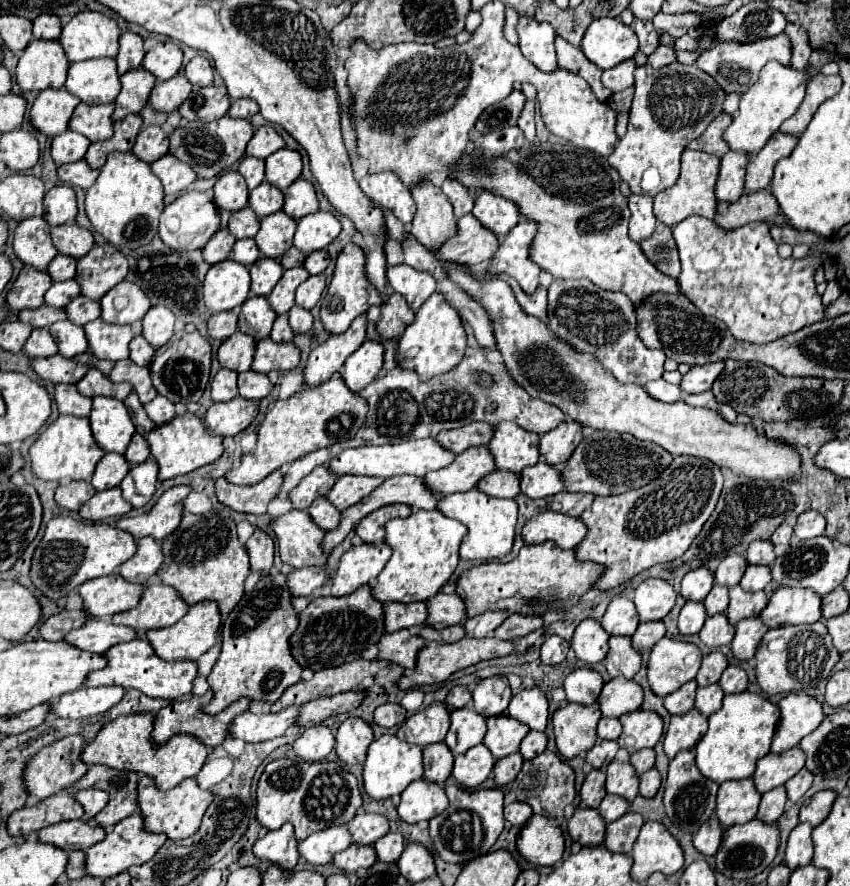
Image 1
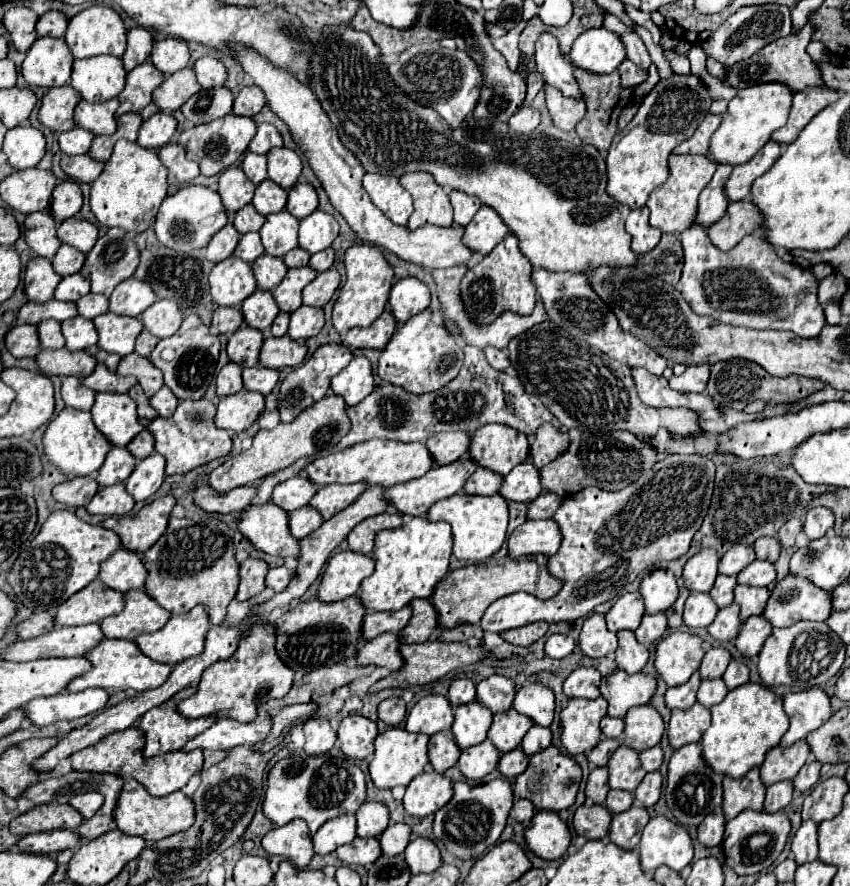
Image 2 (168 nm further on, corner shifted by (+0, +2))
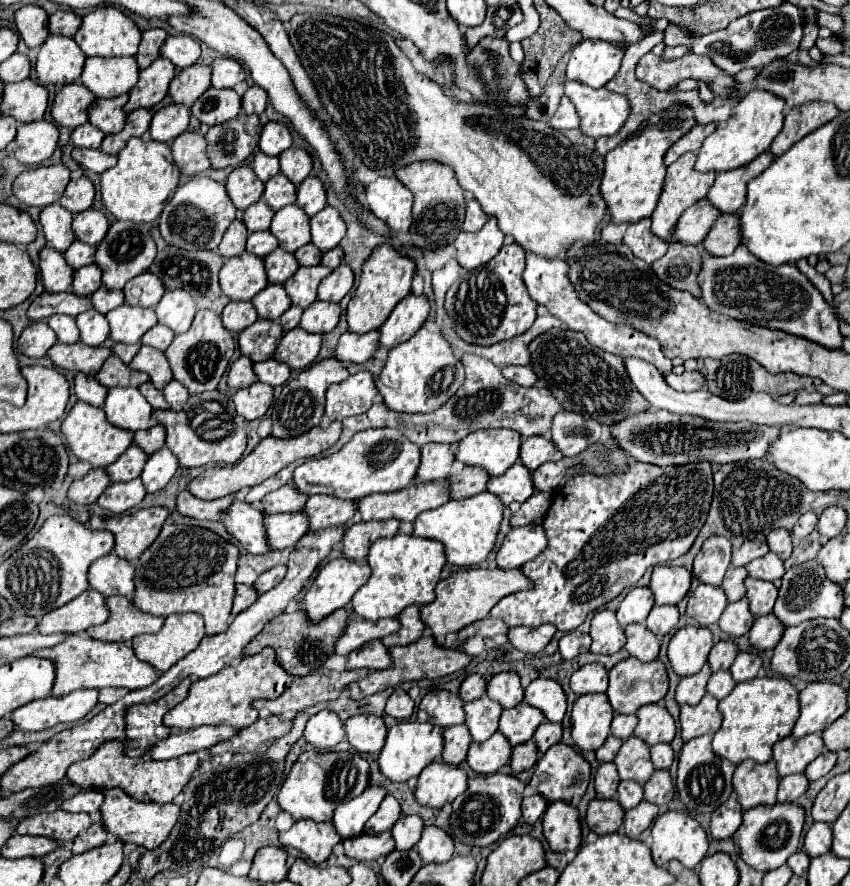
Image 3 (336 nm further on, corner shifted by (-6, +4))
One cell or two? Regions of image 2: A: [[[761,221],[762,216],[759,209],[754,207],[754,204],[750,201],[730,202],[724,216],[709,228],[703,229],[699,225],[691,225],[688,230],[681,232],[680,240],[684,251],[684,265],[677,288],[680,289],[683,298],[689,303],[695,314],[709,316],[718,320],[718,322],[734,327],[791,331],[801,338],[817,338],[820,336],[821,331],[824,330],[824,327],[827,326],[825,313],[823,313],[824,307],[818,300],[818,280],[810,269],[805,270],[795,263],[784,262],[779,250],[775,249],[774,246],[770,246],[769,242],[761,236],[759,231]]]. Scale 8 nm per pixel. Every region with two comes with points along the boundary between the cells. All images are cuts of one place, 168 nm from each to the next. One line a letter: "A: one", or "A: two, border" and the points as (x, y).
A: two, border (706, 229), (708, 239), (722, 251), (727, 251), (745, 235), (758, 230)

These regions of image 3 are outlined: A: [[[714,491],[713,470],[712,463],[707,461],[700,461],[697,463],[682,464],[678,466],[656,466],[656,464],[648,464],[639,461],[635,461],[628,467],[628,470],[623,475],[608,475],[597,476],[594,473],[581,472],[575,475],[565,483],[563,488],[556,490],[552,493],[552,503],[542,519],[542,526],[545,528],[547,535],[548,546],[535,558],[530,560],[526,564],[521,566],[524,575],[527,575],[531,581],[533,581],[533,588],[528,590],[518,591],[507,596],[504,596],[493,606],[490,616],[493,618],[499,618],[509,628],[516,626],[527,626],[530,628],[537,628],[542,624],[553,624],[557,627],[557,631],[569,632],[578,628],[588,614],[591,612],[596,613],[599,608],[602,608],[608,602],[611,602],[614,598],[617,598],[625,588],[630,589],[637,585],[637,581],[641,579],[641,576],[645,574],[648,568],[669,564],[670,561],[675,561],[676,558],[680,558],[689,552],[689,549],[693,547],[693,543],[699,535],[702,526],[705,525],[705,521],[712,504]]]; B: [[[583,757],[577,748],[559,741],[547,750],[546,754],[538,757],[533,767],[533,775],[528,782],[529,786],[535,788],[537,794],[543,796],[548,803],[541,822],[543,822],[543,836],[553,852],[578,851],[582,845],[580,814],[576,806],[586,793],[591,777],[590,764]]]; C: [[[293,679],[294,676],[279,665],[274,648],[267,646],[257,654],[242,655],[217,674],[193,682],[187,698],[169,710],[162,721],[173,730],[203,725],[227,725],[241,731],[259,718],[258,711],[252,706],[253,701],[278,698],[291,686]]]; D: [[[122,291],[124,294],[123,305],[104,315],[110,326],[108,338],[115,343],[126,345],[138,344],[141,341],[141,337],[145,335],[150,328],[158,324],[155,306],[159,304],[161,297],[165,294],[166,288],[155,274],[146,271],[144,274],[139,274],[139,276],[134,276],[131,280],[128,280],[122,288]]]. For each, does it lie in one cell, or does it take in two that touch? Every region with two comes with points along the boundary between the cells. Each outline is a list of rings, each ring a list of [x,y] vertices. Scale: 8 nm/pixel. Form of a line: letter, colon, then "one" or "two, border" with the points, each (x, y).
A: one
B: two, border (548, 803), (562, 800), (575, 807)
C: one
D: two, border (124, 303), (131, 306), (152, 307), (154, 309)

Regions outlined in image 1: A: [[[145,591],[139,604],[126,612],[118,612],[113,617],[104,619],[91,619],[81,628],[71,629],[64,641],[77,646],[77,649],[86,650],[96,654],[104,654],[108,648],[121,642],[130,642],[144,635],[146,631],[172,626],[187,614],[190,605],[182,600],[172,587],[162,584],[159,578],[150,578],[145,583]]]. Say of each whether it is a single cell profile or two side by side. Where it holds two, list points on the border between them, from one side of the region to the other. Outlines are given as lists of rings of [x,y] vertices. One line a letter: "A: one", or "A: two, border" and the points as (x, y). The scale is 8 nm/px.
A: two, border (109, 618), (115, 624), (130, 626), (142, 634)

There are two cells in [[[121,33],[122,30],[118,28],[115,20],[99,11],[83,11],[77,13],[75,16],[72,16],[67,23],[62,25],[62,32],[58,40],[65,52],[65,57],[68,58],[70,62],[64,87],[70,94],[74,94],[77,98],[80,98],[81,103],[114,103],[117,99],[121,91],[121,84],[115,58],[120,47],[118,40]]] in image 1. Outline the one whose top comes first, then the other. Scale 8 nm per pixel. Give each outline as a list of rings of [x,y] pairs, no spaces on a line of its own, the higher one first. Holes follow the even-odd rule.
[[[83,11],[62,25],[58,40],[70,63],[95,58],[115,59],[121,33],[110,16],[99,11]]]
[[[113,58],[83,60],[82,62],[70,63],[64,87],[70,94],[80,98],[81,103],[114,103],[121,91],[119,77],[120,74],[118,74],[116,61]]]

